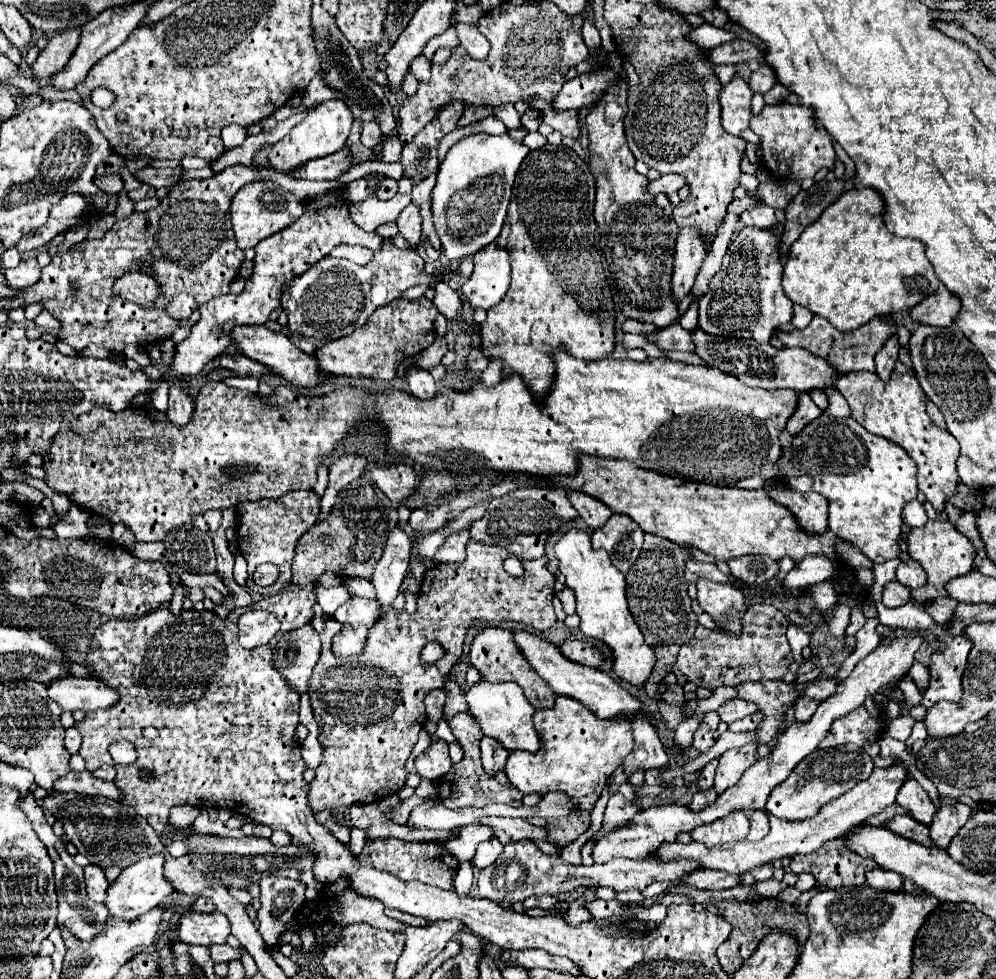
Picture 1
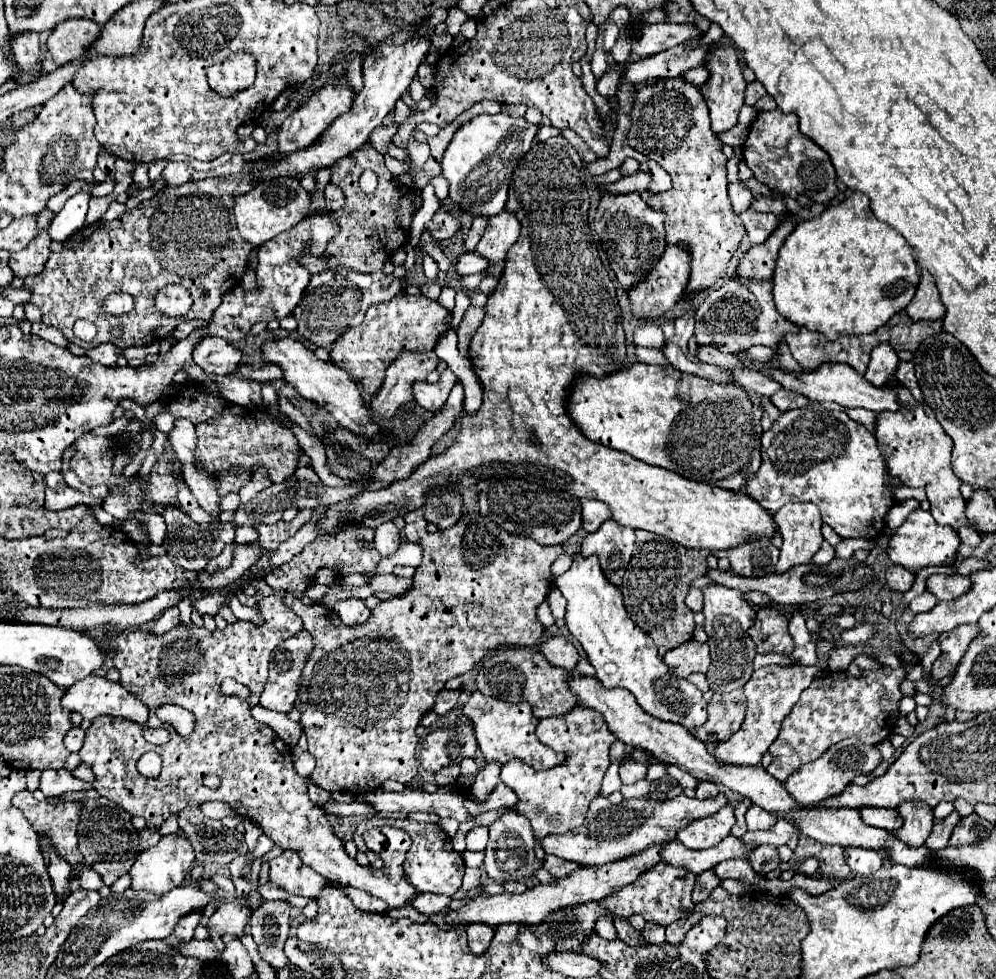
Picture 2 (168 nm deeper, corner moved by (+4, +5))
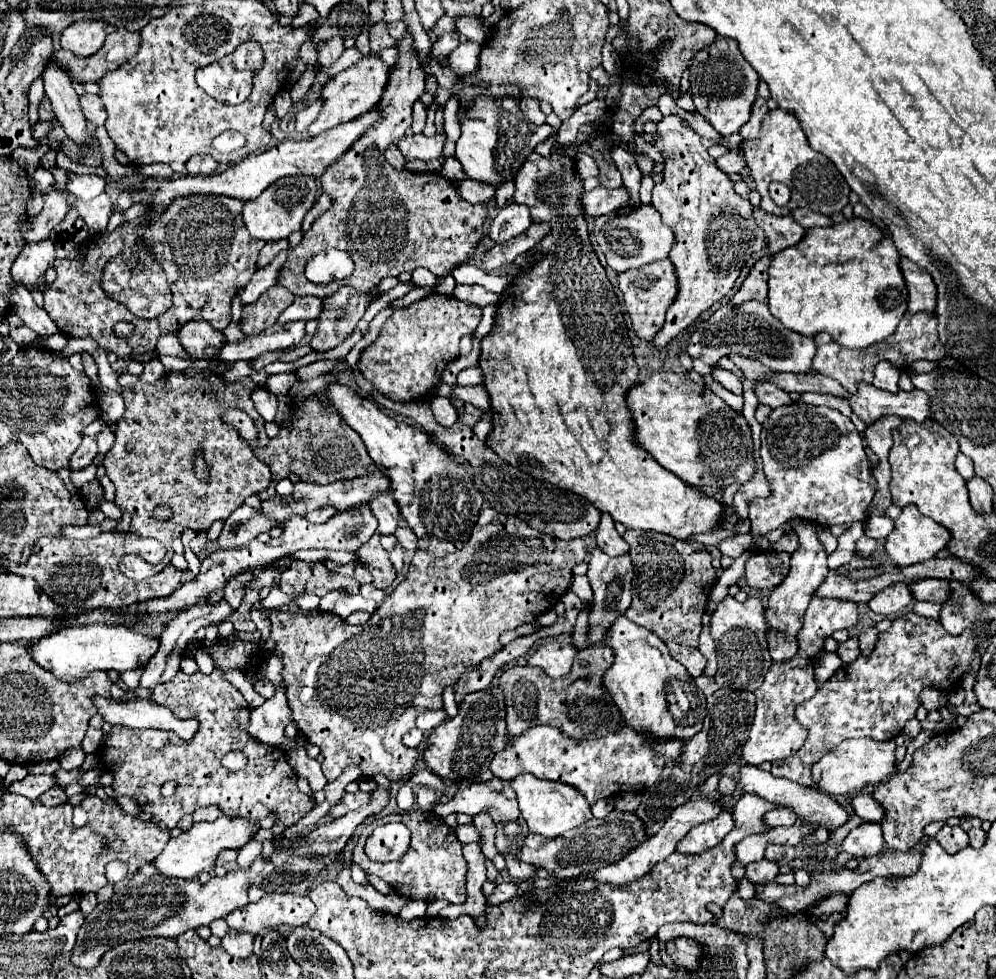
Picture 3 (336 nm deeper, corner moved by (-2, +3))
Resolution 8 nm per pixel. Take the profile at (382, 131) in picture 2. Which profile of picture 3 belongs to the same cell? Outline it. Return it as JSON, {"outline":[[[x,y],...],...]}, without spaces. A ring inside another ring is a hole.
{"outline":[[[389,145],[387,147],[387,151],[385,151],[385,159],[387,159],[387,163],[391,165],[391,167],[395,167],[395,169],[405,169],[405,157],[401,157],[401,151],[397,149],[397,145]]]}

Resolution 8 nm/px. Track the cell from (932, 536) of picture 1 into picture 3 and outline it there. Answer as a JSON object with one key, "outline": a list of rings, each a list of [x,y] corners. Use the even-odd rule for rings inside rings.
{"outline":[[[908,505],[903,508],[903,513],[895,519],[895,529],[887,537],[885,553],[895,565],[907,567],[907,565],[913,565],[913,563],[919,563],[919,561],[935,557],[937,551],[941,551],[947,543],[949,543],[949,531],[943,525],[935,523],[933,519],[921,517],[921,513],[917,511],[915,505]]]}

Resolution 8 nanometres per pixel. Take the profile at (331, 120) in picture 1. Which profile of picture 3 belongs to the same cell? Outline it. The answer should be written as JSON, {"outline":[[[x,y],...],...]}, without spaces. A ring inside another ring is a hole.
{"outline":[[[367,55],[361,61],[357,61],[355,65],[351,65],[349,69],[331,77],[327,81],[327,85],[323,85],[323,91],[321,91],[323,107],[321,107],[321,113],[315,119],[315,123],[309,125],[309,135],[315,137],[321,131],[327,131],[341,123],[357,119],[361,113],[367,113],[369,109],[373,109],[373,105],[379,103],[379,99],[387,87],[387,81],[389,81],[389,65],[385,61],[381,61],[377,55]]]}

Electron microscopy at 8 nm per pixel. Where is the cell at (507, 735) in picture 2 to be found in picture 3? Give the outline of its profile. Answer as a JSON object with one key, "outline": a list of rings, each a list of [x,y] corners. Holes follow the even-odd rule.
{"outline":[[[535,725],[525,731],[513,745],[505,747],[491,761],[491,771],[495,777],[513,781],[513,777],[521,773],[533,773],[539,779],[561,781],[575,787],[583,797],[593,805],[599,799],[615,797],[619,793],[639,793],[651,787],[665,767],[663,757],[659,757],[649,743],[645,743],[633,729],[623,727],[619,733],[593,739],[593,741],[573,741],[557,733],[557,729],[549,725]]]}

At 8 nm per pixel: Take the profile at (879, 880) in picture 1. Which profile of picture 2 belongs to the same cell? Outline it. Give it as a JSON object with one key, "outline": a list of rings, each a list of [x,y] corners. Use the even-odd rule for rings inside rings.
{"outline":[[[851,847],[851,851],[845,849],[845,859],[851,871],[855,871],[857,875],[871,875],[883,867],[883,855],[879,851],[863,851]]]}

